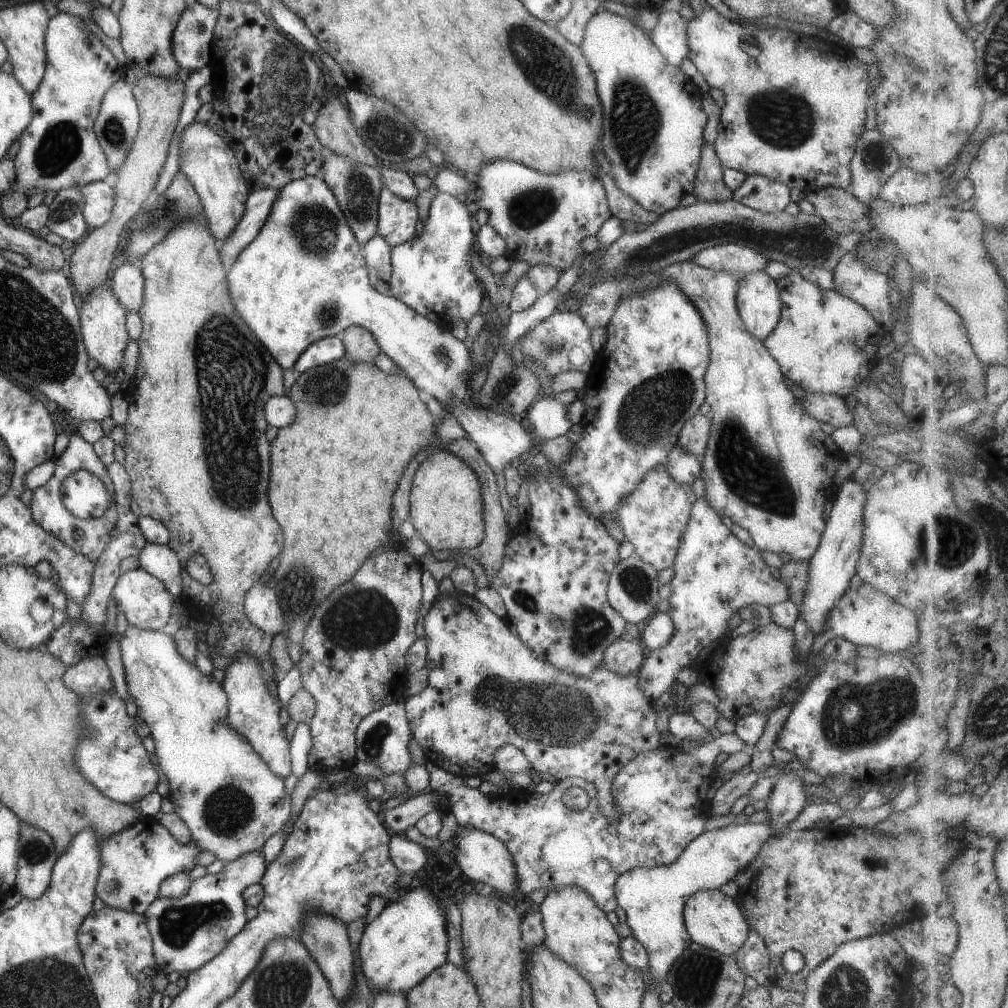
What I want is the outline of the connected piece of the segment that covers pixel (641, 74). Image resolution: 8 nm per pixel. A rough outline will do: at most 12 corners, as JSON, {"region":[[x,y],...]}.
{"region":[[602,6],[579,48],[615,186],[662,215],[691,194],[701,94]]}

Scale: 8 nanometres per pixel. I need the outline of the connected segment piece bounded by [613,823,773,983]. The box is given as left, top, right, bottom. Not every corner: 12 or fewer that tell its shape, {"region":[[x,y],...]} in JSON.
{"region":[[773,828],[703,831],[669,866],[632,868],[616,906],[653,982],[689,946],[683,906],[745,870]]}

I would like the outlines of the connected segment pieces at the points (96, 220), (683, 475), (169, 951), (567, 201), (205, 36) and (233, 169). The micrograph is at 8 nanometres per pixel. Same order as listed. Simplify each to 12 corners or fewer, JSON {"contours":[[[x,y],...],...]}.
{"contours":[[[105,182],[78,186],[89,227],[101,228],[113,210]],[[677,443],[665,465],[669,478],[691,486],[701,472],[695,455]],[[262,850],[143,912],[159,972],[198,969],[245,920]],[[493,160],[471,210],[507,258],[563,274],[611,215],[588,172]],[[195,2],[177,19],[182,72],[209,64],[217,10]],[[207,123],[179,134],[178,170],[223,242],[250,193]]]}

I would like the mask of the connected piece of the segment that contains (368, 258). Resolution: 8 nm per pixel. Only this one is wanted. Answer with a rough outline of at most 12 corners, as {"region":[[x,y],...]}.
{"region":[[374,235],[362,247],[371,286],[390,296],[390,250]]}

